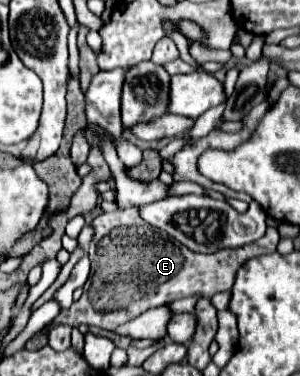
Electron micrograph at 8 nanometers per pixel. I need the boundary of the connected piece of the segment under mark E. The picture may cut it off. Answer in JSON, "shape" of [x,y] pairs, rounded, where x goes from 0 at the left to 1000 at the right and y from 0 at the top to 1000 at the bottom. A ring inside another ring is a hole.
{"shape":[[[443,553],[343,564],[310,585],[310,596],[317,628],[290,654],[303,729],[277,761],[277,787],[230,819],[203,824],[177,862],[290,862],[330,867],[343,878],[383,878],[390,867],[443,851],[497,819],[650,782],[703,793],[723,777],[770,771],[783,723],[817,691],[837,681],[917,670],[930,644],[923,606],[890,606],[890,628],[850,649],[817,649],[803,660],[743,660],[710,676],[663,676],[563,628],[543,633],[530,622],[503,622],[503,601],[463,585],[463,569]]]}

